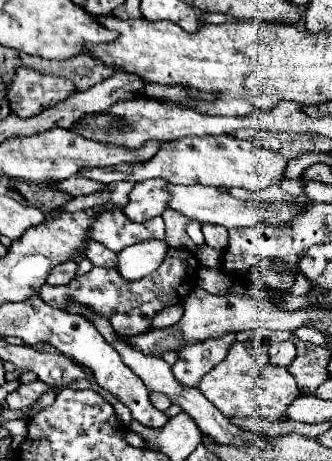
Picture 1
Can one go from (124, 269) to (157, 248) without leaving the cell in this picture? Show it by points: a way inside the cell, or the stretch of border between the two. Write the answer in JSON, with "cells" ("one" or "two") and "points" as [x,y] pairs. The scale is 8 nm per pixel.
{"cells":"one","points":[[142,251]]}

